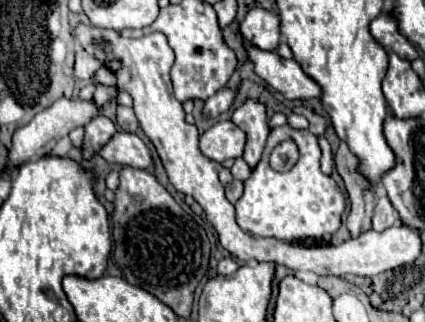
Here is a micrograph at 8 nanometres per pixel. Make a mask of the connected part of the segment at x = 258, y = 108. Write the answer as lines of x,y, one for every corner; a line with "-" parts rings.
247,98
239,108
235,108
231,122
237,124
241,130
245,130
247,142
245,142
243,158
251,168
255,168
255,164
261,160
261,152
269,134
265,104
259,100

